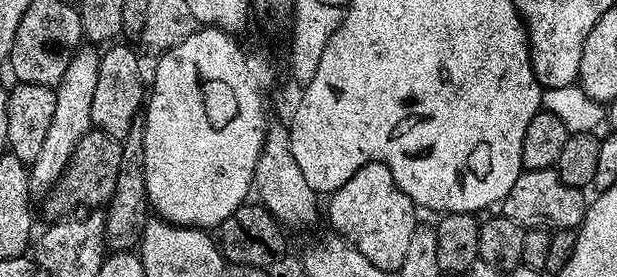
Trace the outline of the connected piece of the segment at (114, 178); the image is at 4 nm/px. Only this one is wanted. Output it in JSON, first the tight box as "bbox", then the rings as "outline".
{"bbox":[44,129,122,216],"outline":[[[98,129],[89,130],[86,136],[82,136],[82,140],[78,144],[78,148],[74,152],[74,156],[68,161],[68,167],[64,169],[64,175],[60,177],[60,181],[56,183],[54,189],[47,195],[48,203],[45,204],[44,210],[48,214],[56,214],[52,216],[68,216],[79,206],[88,206],[84,208],[100,208],[107,203],[108,199],[114,193],[114,184],[118,184],[118,168],[122,164],[122,148],[120,147],[121,139],[112,138],[109,134],[103,134]]]}

